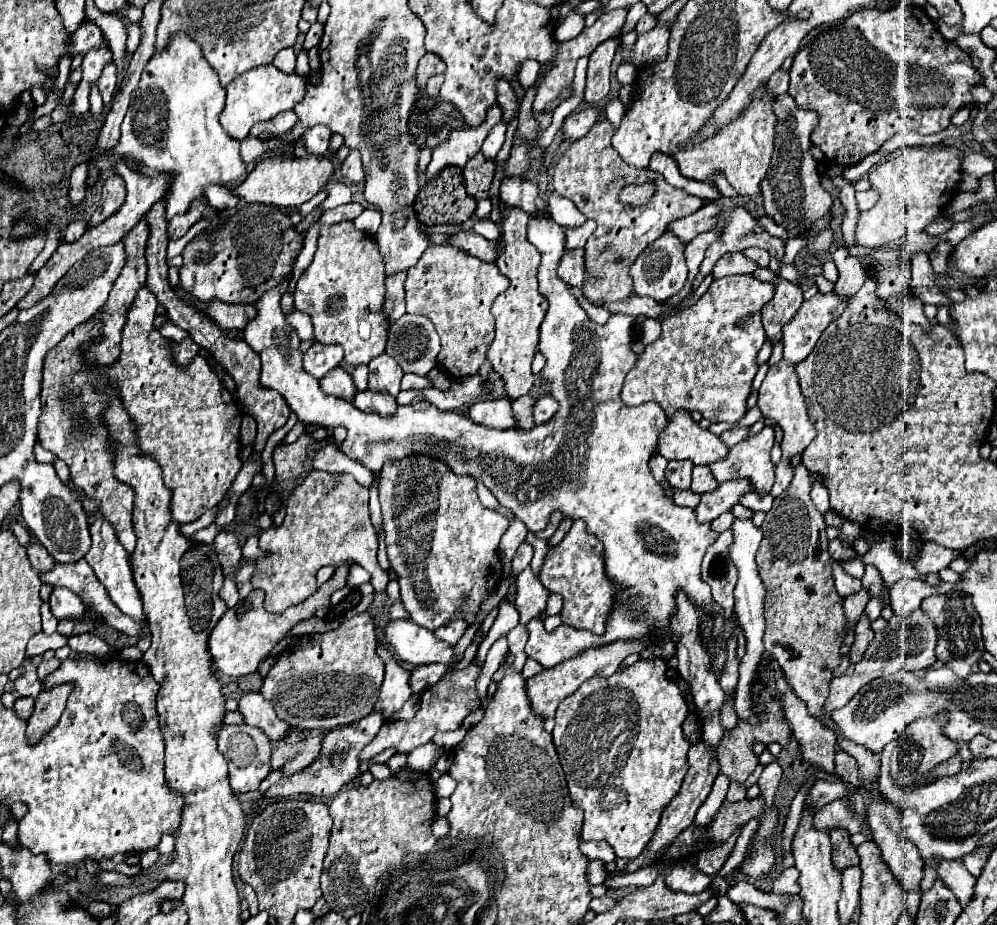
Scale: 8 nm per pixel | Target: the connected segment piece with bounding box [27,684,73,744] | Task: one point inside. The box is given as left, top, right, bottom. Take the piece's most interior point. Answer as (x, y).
(49, 706)

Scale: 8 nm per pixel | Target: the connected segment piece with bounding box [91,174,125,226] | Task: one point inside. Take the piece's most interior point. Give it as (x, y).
(113, 195)

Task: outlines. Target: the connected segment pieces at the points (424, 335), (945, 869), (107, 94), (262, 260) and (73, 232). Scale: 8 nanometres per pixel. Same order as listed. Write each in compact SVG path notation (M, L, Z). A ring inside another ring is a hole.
M405 314L389 330L387 354L417 376L427 376L435 364L441 342L427 316Z
M959 860L941 862L941 866L937 866L937 880L941 880L949 890L953 890L953 894L957 896L961 906L967 906L969 898L973 898L973 886L975 886L977 878L973 874L969 874L969 870L963 866L963 862L959 862Z
M109 64L109 66L105 66L105 70L99 78L99 90L101 90L105 106L111 104L115 88L117 88L117 68L115 68L115 64Z
M247 204L229 218L225 218L221 232L209 234L209 230L199 232L183 250L183 266L179 268L181 288L191 294L193 300L213 302L221 300L225 304L255 304L265 292L277 288L285 278L291 276L295 258L303 250L303 236L295 232L295 224L287 214L267 204Z
M77 220L77 222L71 222L69 226L67 226L67 230L65 230L65 240L79 240L83 234L85 234L85 230L87 230L87 224L83 222L83 220Z

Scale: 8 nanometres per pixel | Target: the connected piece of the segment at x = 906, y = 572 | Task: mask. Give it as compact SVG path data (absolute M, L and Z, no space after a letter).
M887 536L887 540L875 542L871 546L869 554L859 556L859 560L873 564L881 572L881 578L885 582L885 596L891 592L895 582L901 578L920 579L920 575L914 566L903 566L901 558L897 558L897 554L893 554L893 550L891 550L893 542L895 542L895 538Z

